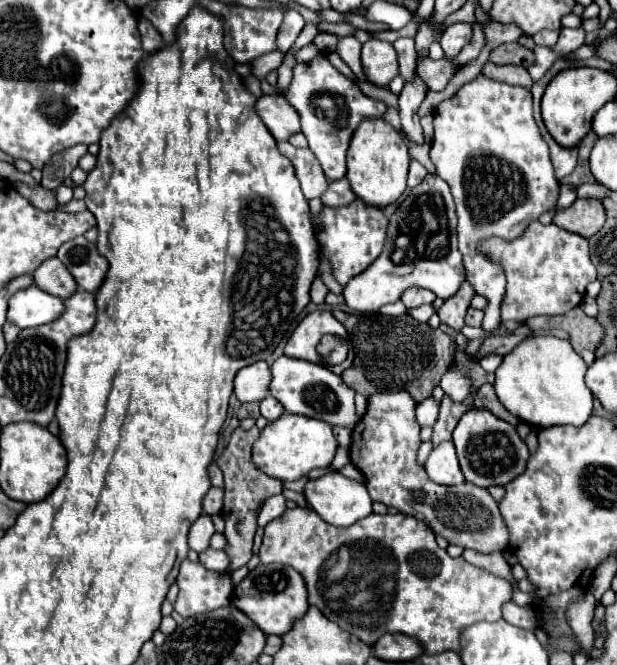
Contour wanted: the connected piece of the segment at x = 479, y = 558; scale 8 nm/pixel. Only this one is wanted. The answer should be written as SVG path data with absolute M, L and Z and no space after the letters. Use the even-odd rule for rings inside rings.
M467 549L467 551L463 551L463 557L465 557L465 561L469 561L471 565L489 571L489 573L495 575L495 577L507 579L513 587L517 587L517 581L515 581L513 575L511 575L511 567L509 567L509 563L503 559L501 553L489 553L489 555L483 555L483 553L475 553L475 551Z

